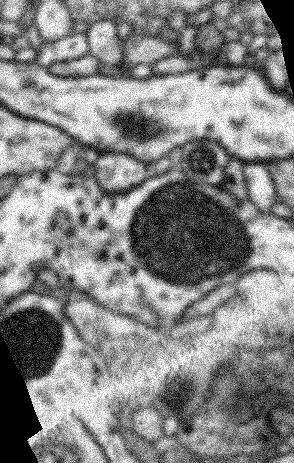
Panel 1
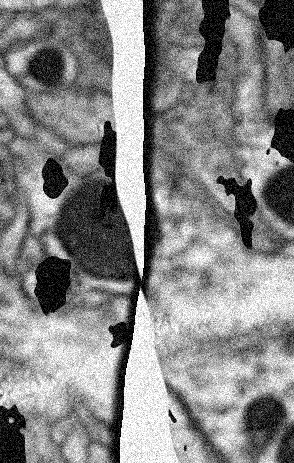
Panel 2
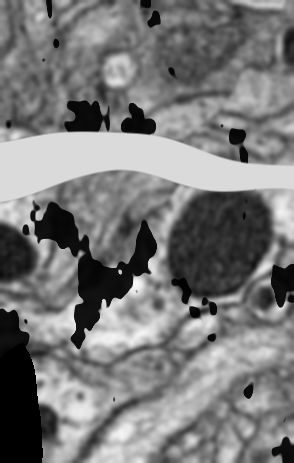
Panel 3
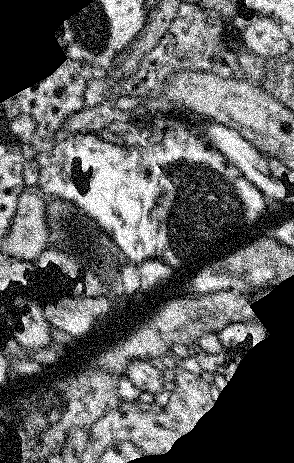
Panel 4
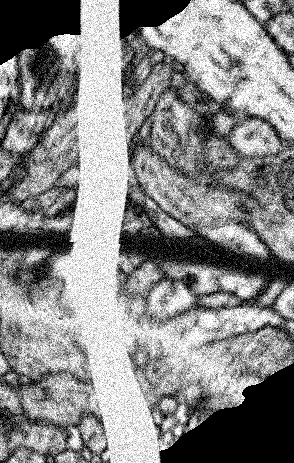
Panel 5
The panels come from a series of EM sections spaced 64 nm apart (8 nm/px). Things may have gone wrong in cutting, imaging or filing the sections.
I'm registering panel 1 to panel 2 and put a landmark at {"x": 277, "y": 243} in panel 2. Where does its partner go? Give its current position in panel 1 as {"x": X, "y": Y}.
{"x": 40, "y": 283}

